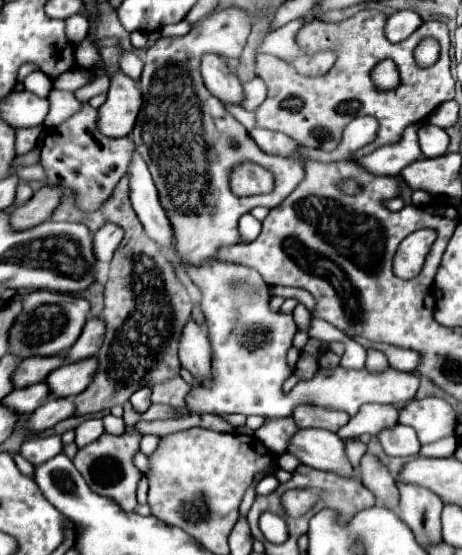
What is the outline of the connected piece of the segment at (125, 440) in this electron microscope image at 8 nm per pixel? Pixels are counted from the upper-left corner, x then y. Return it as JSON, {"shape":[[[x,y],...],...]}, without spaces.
{"shape":[[[127,403],[125,405],[125,415],[123,415],[123,421],[125,421],[125,427],[127,427],[127,433],[121,435],[121,437],[115,437],[115,435],[109,435],[109,433],[103,433],[97,441],[93,441],[91,445],[79,449],[79,453],[75,455],[73,463],[77,467],[77,471],[83,475],[83,479],[87,481],[87,485],[99,493],[99,495],[107,495],[111,499],[115,499],[123,511],[133,511],[137,507],[137,499],[135,499],[135,489],[137,489],[137,481],[141,477],[141,471],[133,465],[133,455],[139,451],[139,441],[141,441],[141,433],[137,433],[133,429],[133,425],[141,419],[147,419],[147,421],[153,421],[153,419],[171,419],[175,417],[173,415],[173,409],[167,407],[167,405],[151,405],[147,413],[139,415],[131,409],[131,405]]]}

